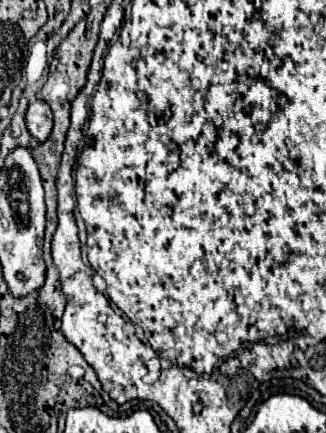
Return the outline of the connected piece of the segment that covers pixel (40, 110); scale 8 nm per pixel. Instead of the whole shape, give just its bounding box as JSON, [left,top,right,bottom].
[26,100,52,142]

